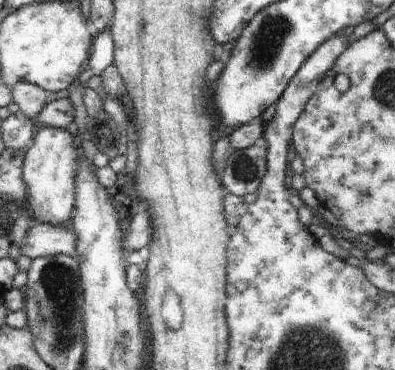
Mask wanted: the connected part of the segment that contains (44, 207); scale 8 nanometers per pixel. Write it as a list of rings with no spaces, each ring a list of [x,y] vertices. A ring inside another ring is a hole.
[[[38,125],[34,139],[24,154],[22,170],[28,196],[28,209],[37,222],[57,226],[72,220],[76,201],[76,172],[79,163],[78,150],[70,129]]]

